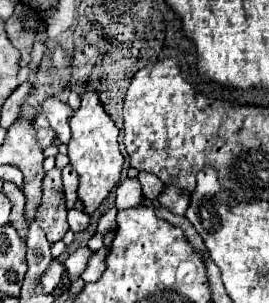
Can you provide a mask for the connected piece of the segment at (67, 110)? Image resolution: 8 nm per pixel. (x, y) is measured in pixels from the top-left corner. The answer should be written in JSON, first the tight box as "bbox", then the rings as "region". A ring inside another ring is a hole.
{"bbox":[41,97,73,143],"region":[[[47,97],[41,105],[41,111],[47,117],[49,125],[57,131],[59,141],[67,143],[71,139],[71,129],[69,129],[67,121],[73,115],[73,109],[65,101],[61,101],[59,97]]]}

